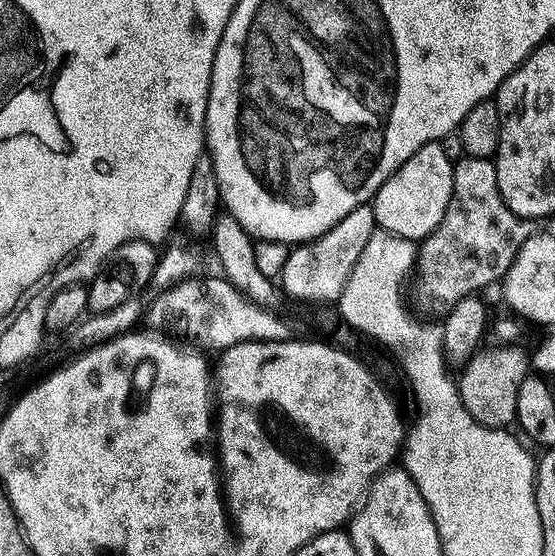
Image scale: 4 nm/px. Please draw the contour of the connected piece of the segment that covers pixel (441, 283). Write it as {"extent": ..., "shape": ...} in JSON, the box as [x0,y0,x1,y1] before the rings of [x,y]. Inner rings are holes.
{"extent":[411,155,534,314],"shape":[[[464,155],[461,158],[452,167],[452,198],[446,207],[446,215],[433,233],[418,245],[414,280],[411,282],[412,297],[424,313],[447,314],[463,297],[479,294],[488,285],[496,285],[514,263],[522,243],[526,243],[526,239],[534,232],[531,220],[516,217],[514,211],[506,207],[498,191],[495,160],[489,159],[485,165],[480,165],[480,157]]]}

